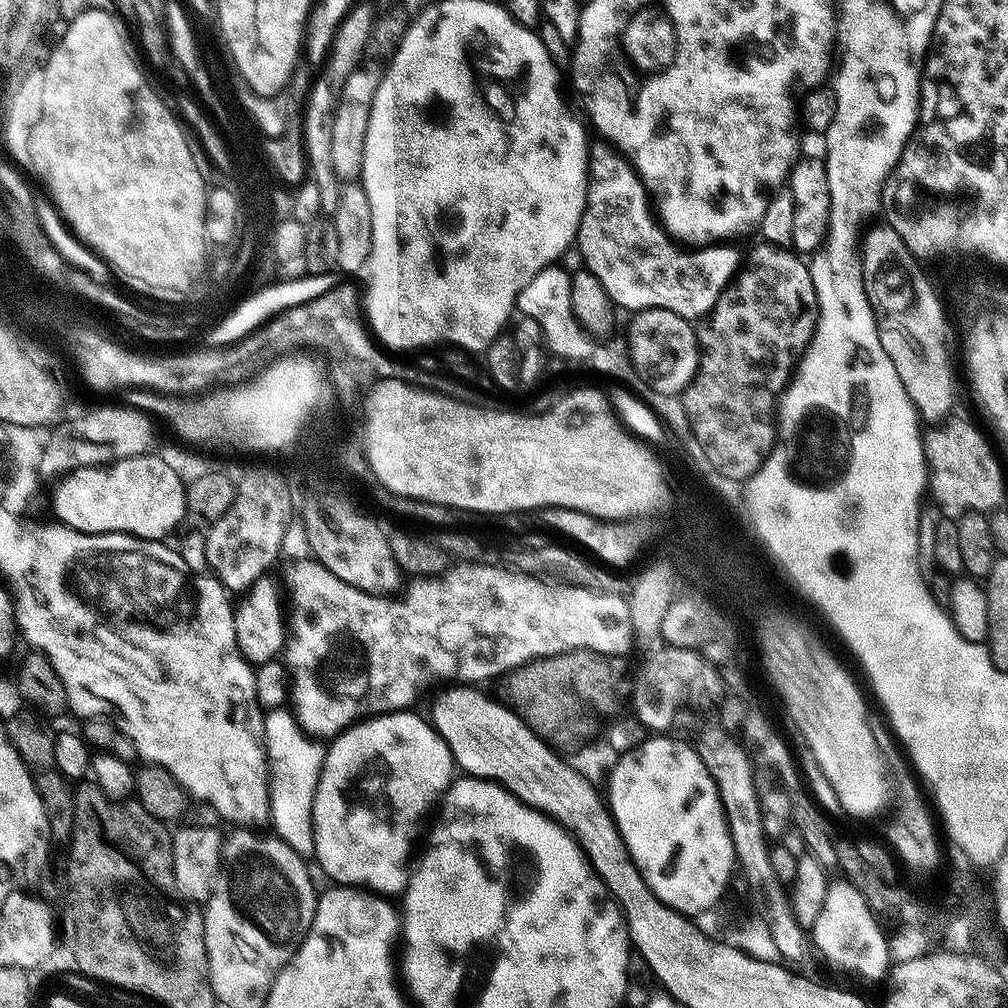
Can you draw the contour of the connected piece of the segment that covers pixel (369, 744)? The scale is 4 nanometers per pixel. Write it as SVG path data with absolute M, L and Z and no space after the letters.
M401 710L367 717L327 745L318 790L314 790L312 825L315 863L320 863L333 885L359 888L385 898L399 897L408 886L408 855L420 832L419 820L439 805L454 779L454 761L448 743L425 717L423 720L414 713Z

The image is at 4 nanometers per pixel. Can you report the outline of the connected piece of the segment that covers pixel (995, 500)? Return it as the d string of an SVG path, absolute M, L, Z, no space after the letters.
M953 418L945 419L943 422L937 423L935 426L923 433L922 439L924 441L924 461L928 467L928 482L926 485L927 491L932 494L932 500L941 508L943 515L948 518L959 518L965 516L968 512L983 512L985 514L991 513L991 508L996 508L1004 500L1004 472L1000 469L1000 464L996 461L996 456L992 453L992 448L988 445L988 440L971 424L968 420L952 420Z

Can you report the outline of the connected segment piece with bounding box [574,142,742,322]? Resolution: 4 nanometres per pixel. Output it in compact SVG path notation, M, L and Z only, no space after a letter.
M593 143L588 150L588 193L582 222L578 226L574 241L575 247L580 247L580 256L584 259L583 267L590 274L594 274L598 282L602 282L606 294L617 309L629 308L628 312L633 314L647 308L661 308L684 316L691 322L696 320L695 316L707 317L718 302L724 287L740 271L741 253L736 253L732 246L700 246L695 250L685 250L677 246L660 227L650 207L650 197L644 191L644 184L633 165L611 144L599 143Z

